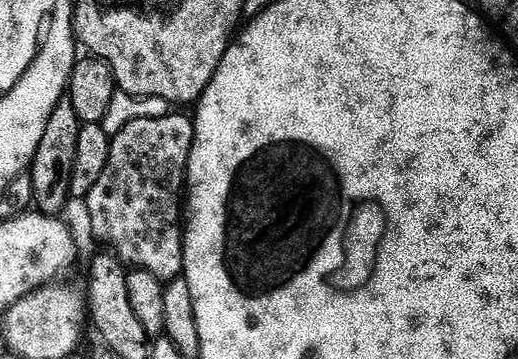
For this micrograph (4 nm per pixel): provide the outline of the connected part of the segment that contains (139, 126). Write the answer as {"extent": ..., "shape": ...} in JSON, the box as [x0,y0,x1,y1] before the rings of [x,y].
{"extent":[86,112,196,268],"shape":[[[171,112],[166,116],[158,116],[157,119],[143,117],[131,120],[111,137],[110,160],[106,160],[106,168],[102,171],[98,184],[90,188],[86,205],[93,236],[100,242],[113,242],[116,245],[115,253],[125,267],[135,268],[140,262],[140,254],[144,254],[144,246],[134,244],[134,240],[140,242],[140,238],[144,238],[146,234],[146,190],[158,190],[158,176],[168,178],[170,184],[186,184],[195,135],[196,124],[189,115],[187,118],[184,114]]]}

